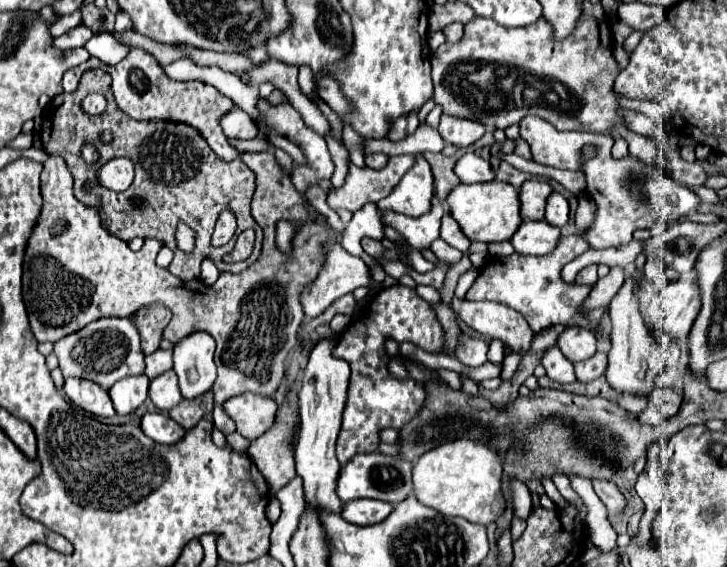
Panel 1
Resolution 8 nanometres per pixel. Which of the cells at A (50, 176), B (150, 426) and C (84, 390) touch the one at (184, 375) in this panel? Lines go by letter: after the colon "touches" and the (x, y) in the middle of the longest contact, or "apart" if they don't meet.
A: touches (214, 351)
B: apart
C: apart

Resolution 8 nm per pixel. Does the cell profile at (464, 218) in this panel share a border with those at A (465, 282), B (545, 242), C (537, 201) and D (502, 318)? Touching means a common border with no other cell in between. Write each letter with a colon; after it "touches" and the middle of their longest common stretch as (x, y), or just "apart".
A: apart
B: touches (515, 231)
C: touches (520, 205)
D: apart

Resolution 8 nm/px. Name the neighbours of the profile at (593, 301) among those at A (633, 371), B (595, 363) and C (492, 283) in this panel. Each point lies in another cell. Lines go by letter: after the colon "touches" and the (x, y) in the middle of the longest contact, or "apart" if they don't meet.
A: touches (617, 291)
B: apart
C: touches (584, 301)

